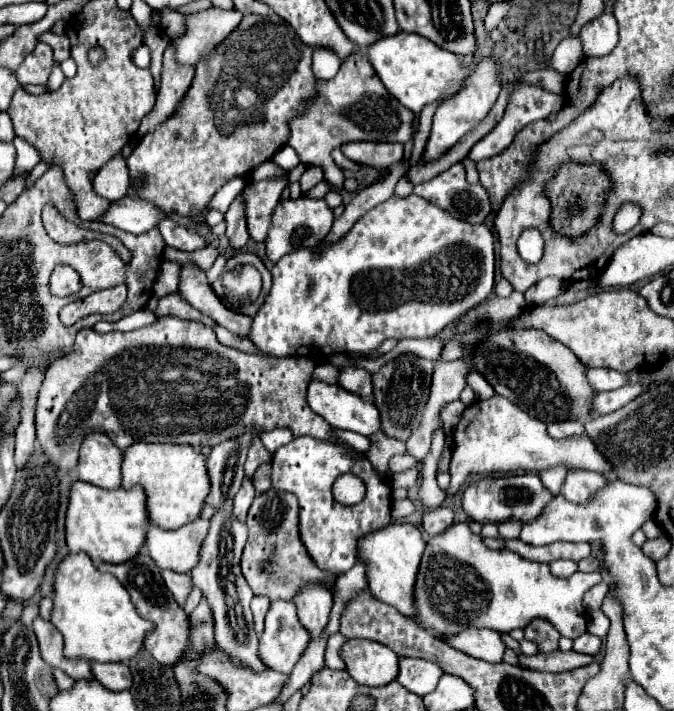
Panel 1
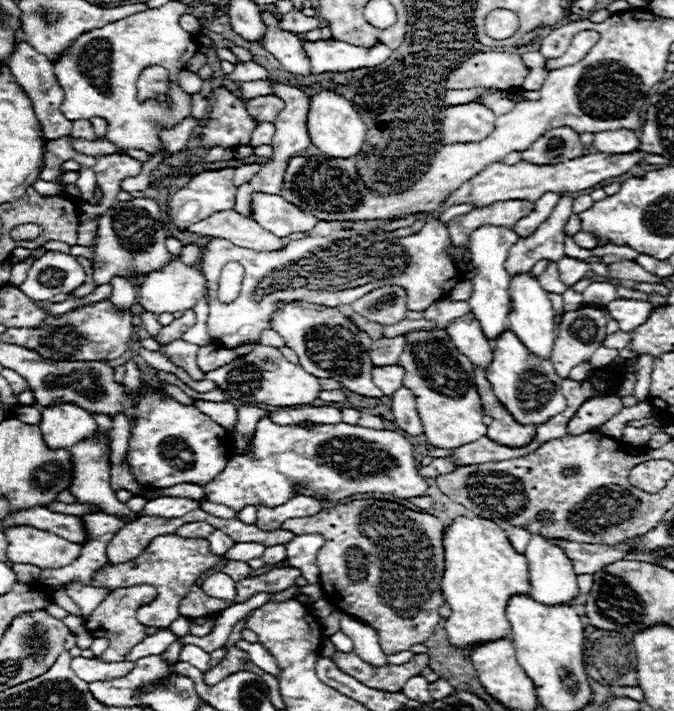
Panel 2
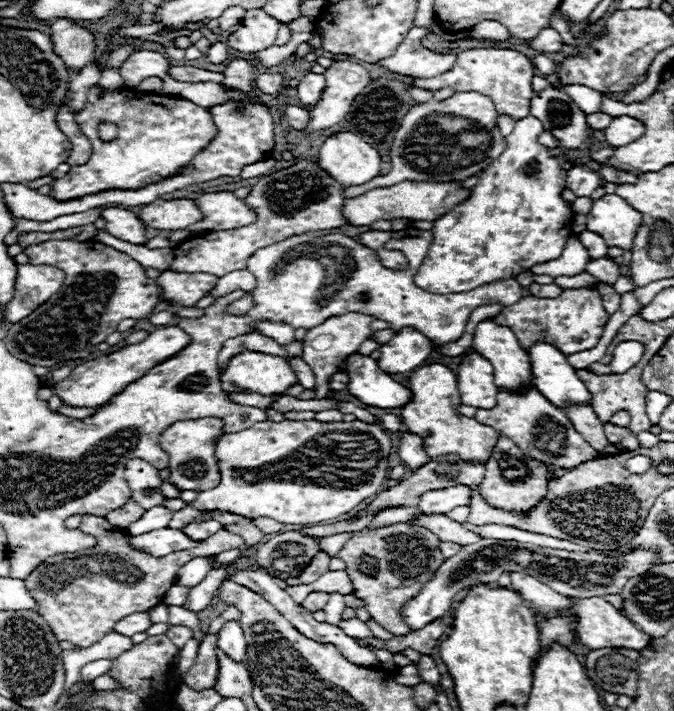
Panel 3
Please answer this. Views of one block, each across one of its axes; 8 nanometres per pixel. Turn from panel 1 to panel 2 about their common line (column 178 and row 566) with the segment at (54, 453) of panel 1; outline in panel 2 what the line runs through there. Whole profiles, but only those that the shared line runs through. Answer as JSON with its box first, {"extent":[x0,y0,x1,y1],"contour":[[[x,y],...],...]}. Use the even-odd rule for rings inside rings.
{"extent":[280,500,446,654],"contour":[[[354,500],[330,510],[322,510],[310,518],[286,520],[280,528],[296,534],[322,534],[324,546],[318,552],[320,586],[324,598],[338,610],[376,628],[380,646],[386,654],[410,650],[414,644],[426,642],[440,622],[438,608],[444,604],[440,582],[444,576],[444,530],[446,524],[432,516],[414,512],[390,500]]]}

